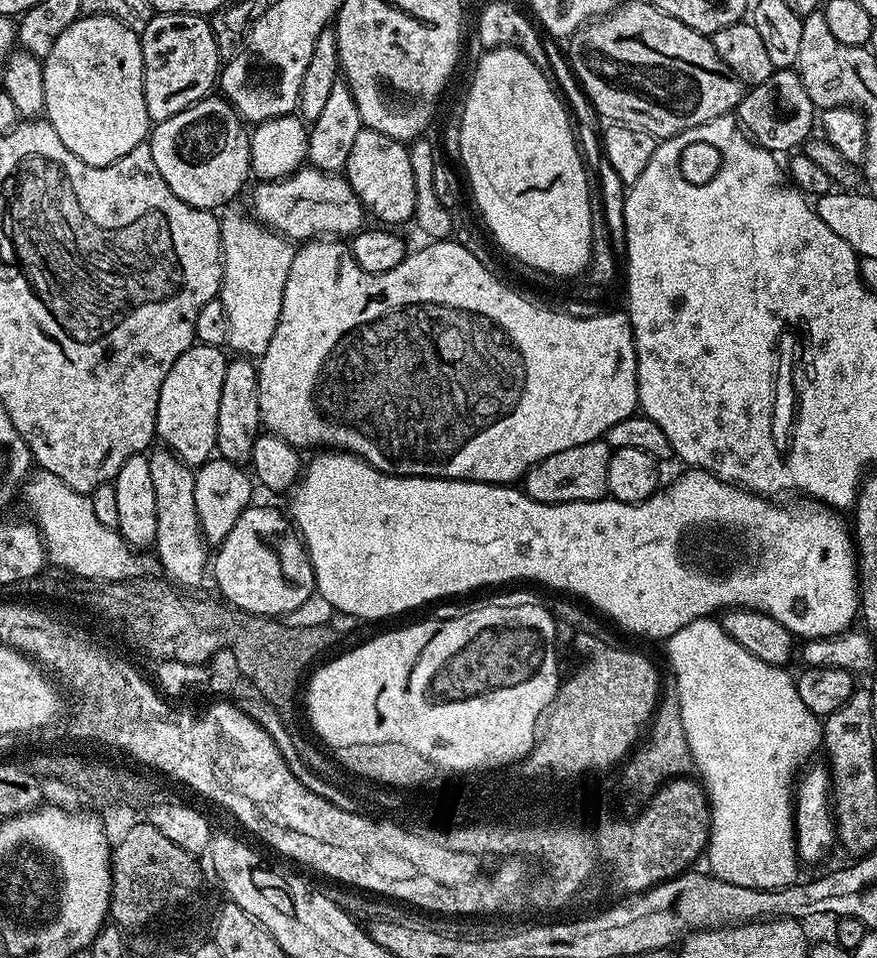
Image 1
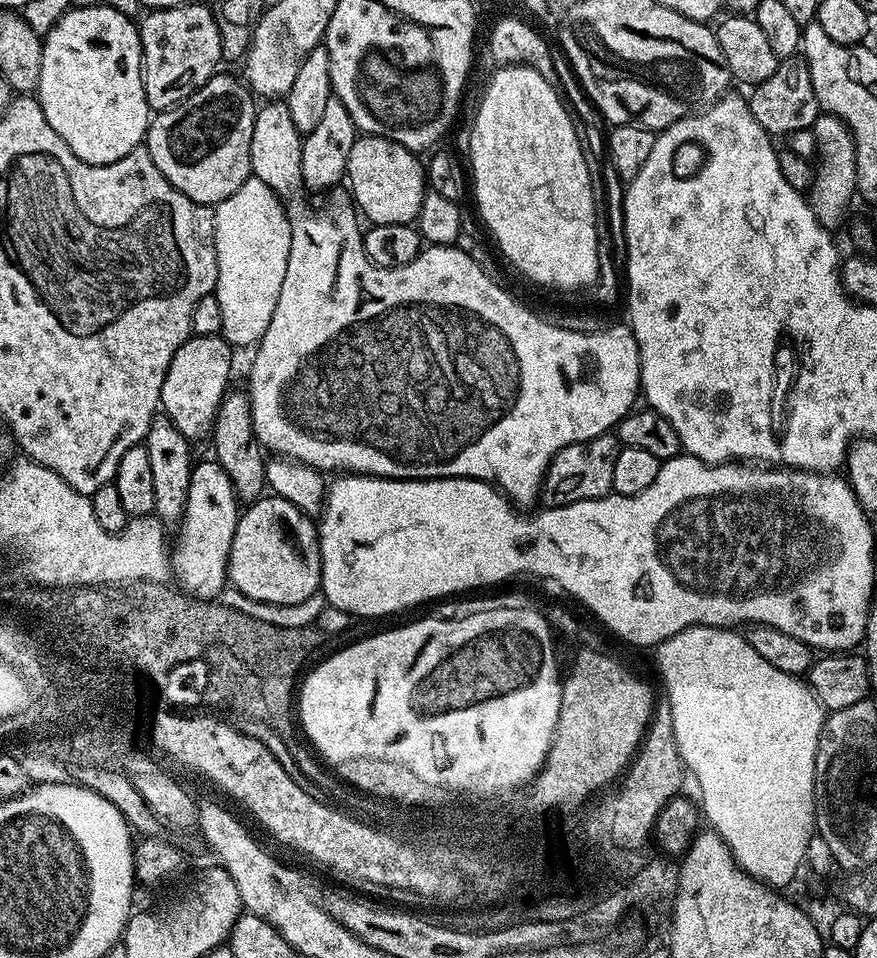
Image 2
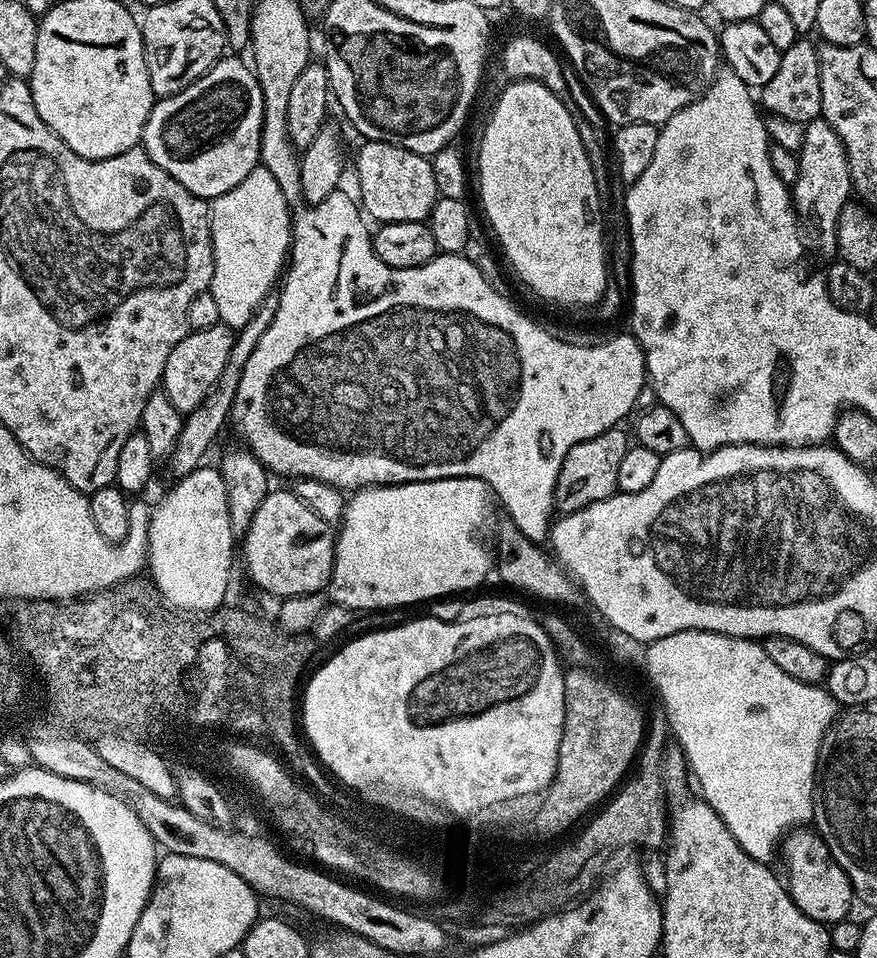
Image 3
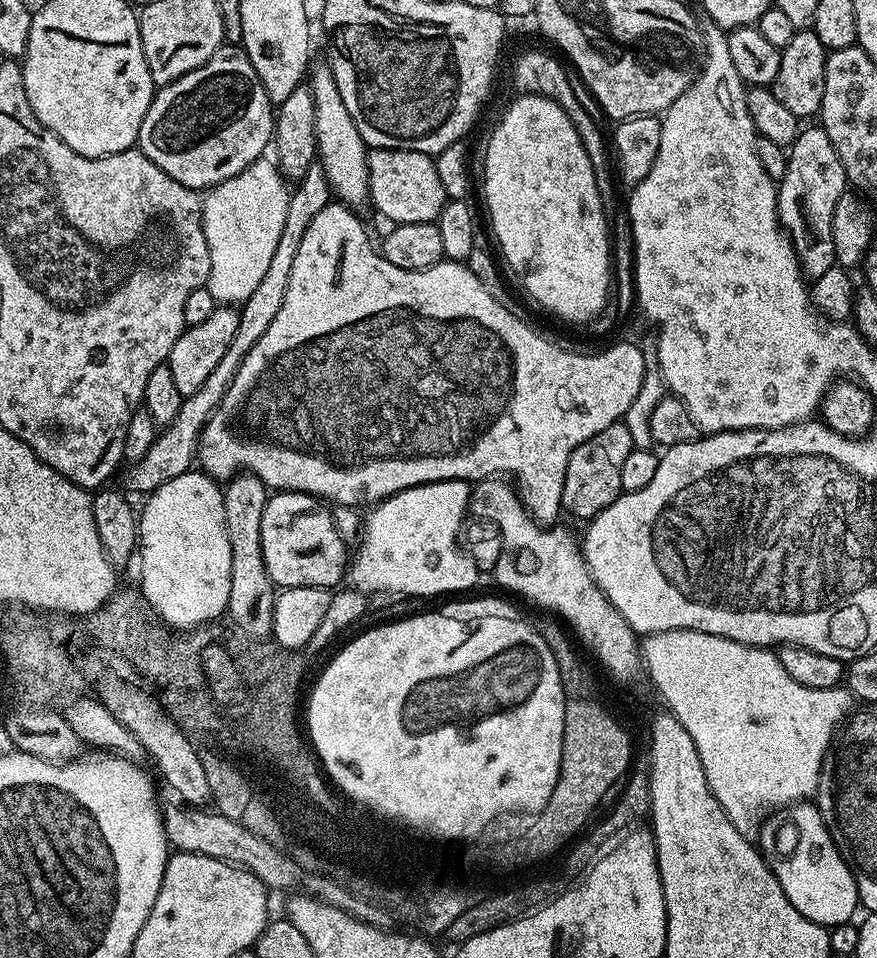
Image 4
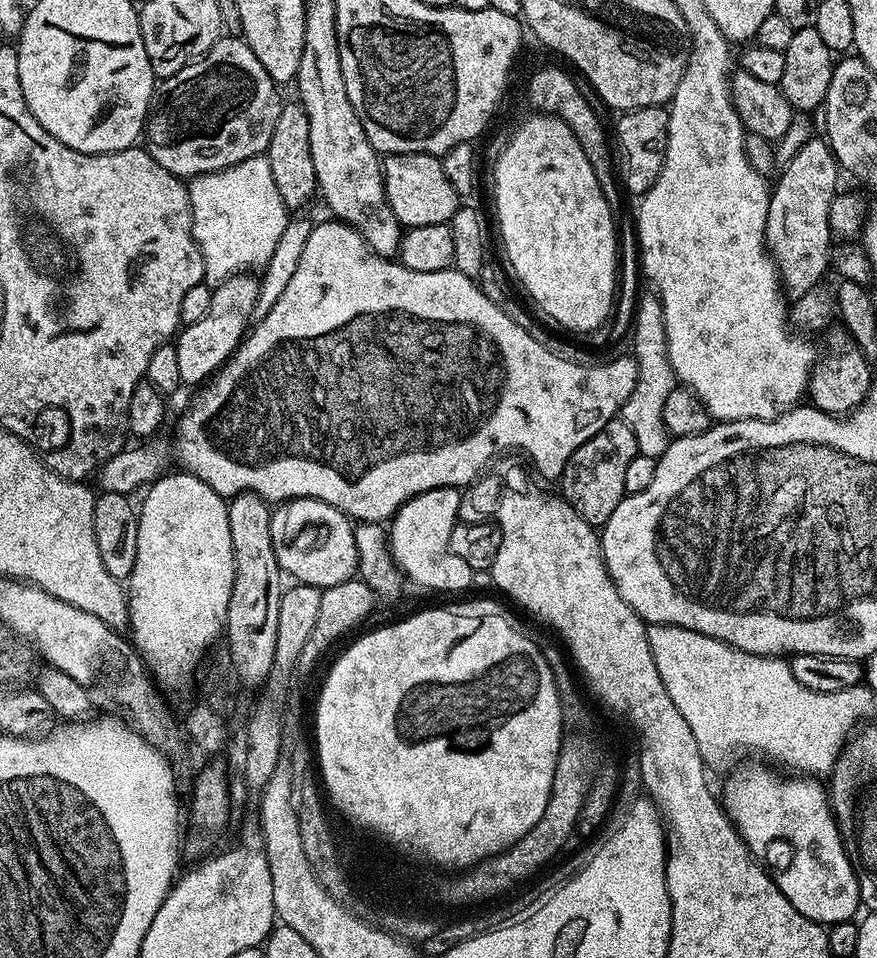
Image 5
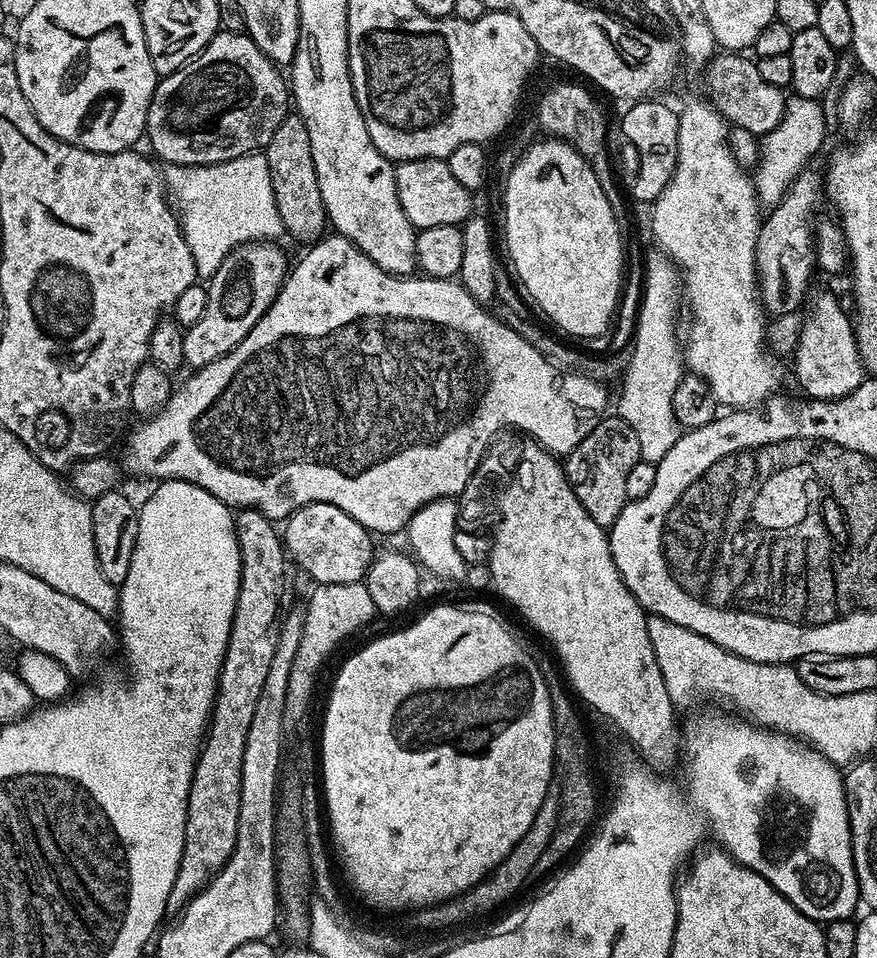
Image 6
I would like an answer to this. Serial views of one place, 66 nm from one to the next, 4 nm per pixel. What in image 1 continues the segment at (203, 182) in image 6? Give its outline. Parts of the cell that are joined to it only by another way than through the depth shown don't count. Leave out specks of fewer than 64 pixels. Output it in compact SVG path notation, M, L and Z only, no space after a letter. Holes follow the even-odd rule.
M227 212L220 220L224 277L218 297L230 318L227 347L233 348L236 351L233 353L241 357L259 358L264 355L266 346L270 346L270 338L274 338L278 326L286 274L290 274L294 248L280 233L265 228L259 219L243 216L240 212Z

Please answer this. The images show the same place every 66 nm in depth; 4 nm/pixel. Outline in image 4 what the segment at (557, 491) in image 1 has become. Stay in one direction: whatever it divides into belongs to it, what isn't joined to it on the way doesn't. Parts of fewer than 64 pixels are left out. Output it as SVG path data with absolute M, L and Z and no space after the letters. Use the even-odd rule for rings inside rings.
M623 422L606 426L606 430L598 430L594 438L582 442L570 454L570 462L566 466L566 478L562 486L561 509L581 522L587 522L606 510L622 494L622 466L627 456L632 453L634 445L630 438L630 430Z

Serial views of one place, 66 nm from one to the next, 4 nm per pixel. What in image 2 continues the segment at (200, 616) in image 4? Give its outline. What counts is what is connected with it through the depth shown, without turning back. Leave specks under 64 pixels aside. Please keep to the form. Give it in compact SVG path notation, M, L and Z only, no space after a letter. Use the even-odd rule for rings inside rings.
M208 458L201 464L199 461L192 469L188 501L178 524L180 533L176 536L176 549L174 546L170 552L172 576L187 595L198 600L212 600L226 587L228 555L241 513L226 470L222 470L215 459Z

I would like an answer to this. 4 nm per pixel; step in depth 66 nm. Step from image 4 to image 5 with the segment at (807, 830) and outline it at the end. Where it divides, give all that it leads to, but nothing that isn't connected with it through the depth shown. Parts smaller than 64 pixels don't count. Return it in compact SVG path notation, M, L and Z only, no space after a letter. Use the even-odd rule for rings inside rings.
M763 763L754 764L740 776L728 780L724 784L722 803L729 820L736 832L748 845L752 855L759 858L768 869L772 881L780 885L782 894L808 920L817 924L831 926L855 917L856 908L861 907L860 891L856 881L856 872L844 848L844 839L832 817L832 808L828 804L828 793L819 779L805 778L800 774L780 774L775 776Z

